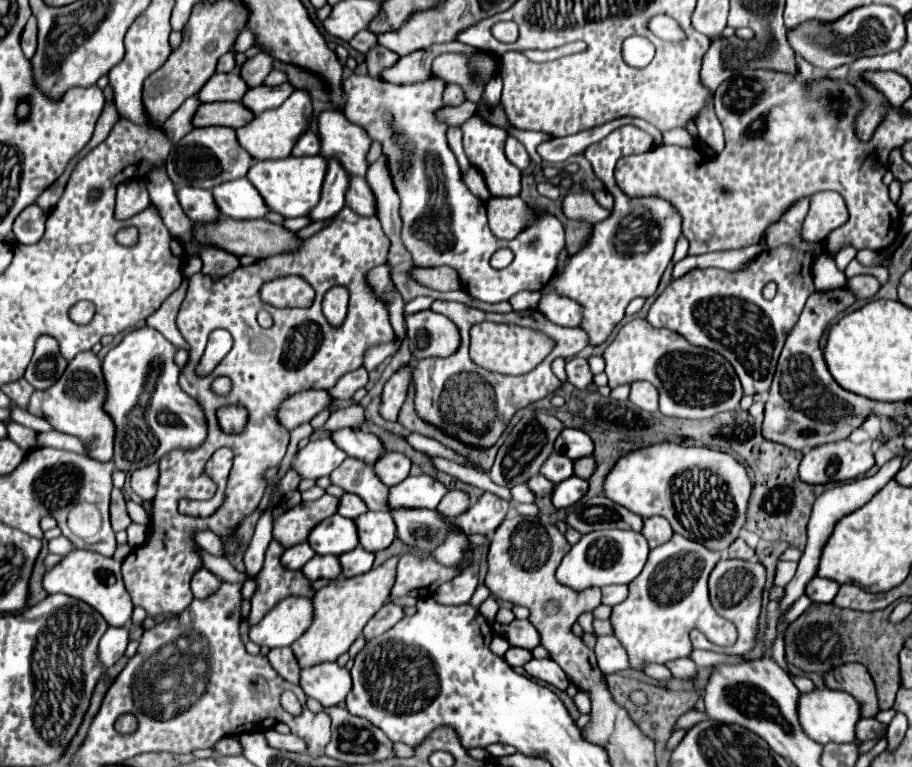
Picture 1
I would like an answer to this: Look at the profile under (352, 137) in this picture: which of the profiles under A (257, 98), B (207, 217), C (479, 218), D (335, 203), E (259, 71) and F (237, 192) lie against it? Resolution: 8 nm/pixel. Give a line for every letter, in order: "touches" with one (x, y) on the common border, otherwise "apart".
A: apart
B: apart
C: touches (358, 124)
D: touches (341, 163)
E: apart
F: apart

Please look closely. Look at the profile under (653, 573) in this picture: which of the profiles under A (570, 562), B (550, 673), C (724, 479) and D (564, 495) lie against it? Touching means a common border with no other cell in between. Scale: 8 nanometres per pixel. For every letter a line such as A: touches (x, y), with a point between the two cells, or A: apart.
A: touches (642, 569)
B: apart
C: touches (699, 543)
D: apart

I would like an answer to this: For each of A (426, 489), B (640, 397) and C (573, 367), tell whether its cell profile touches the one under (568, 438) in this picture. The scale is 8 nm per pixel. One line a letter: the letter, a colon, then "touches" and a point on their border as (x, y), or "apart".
A: apart
B: apart
C: apart

